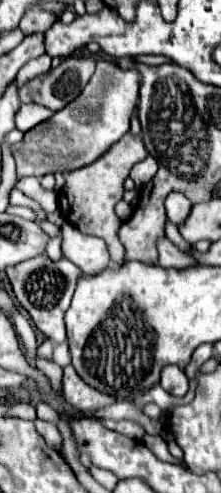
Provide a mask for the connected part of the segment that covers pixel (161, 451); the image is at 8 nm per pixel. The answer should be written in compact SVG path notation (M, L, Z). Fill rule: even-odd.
M146 434L142 441L145 443L145 446L147 446L160 460L185 466L183 460L177 460L171 456L168 450L167 442L160 435L153 436Z

